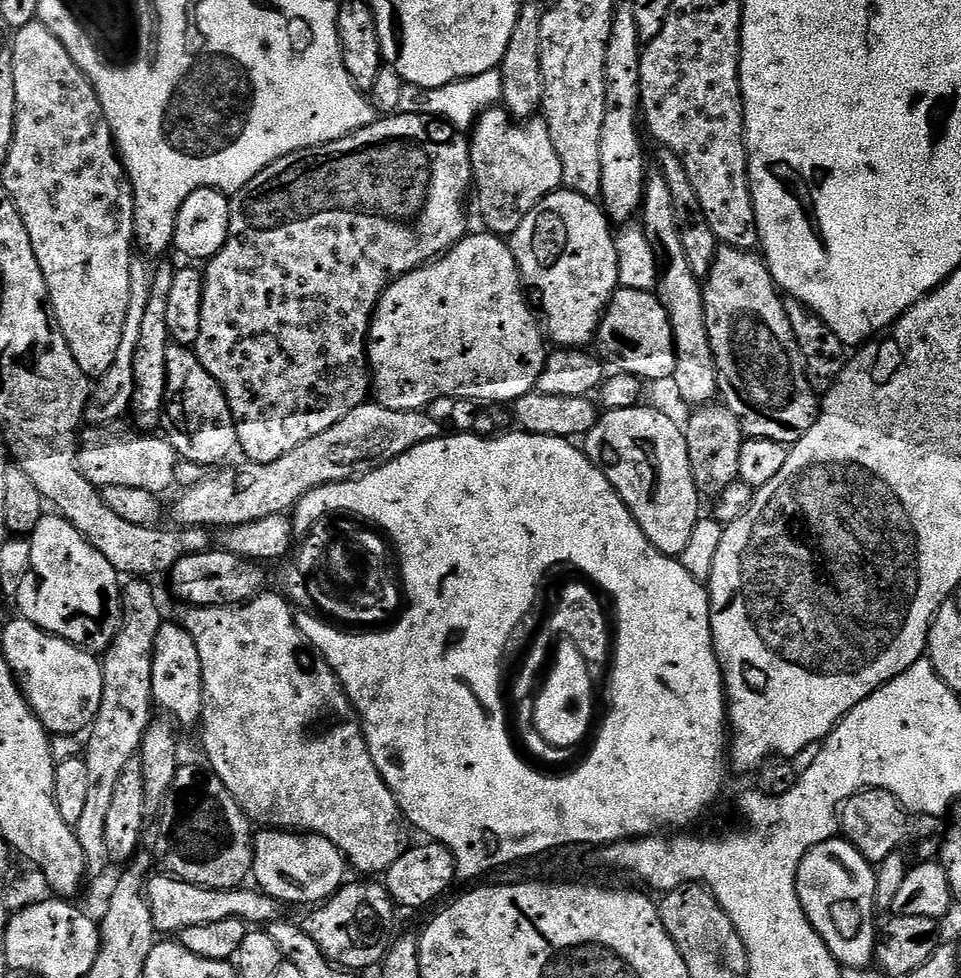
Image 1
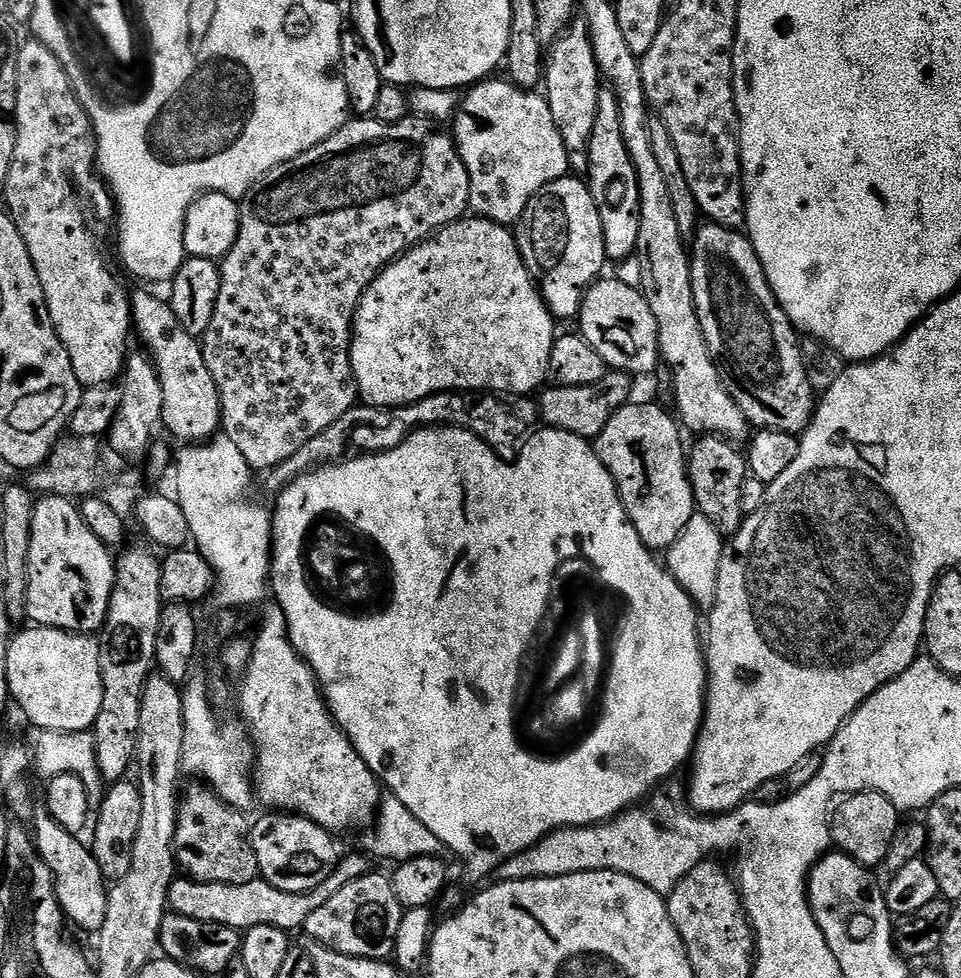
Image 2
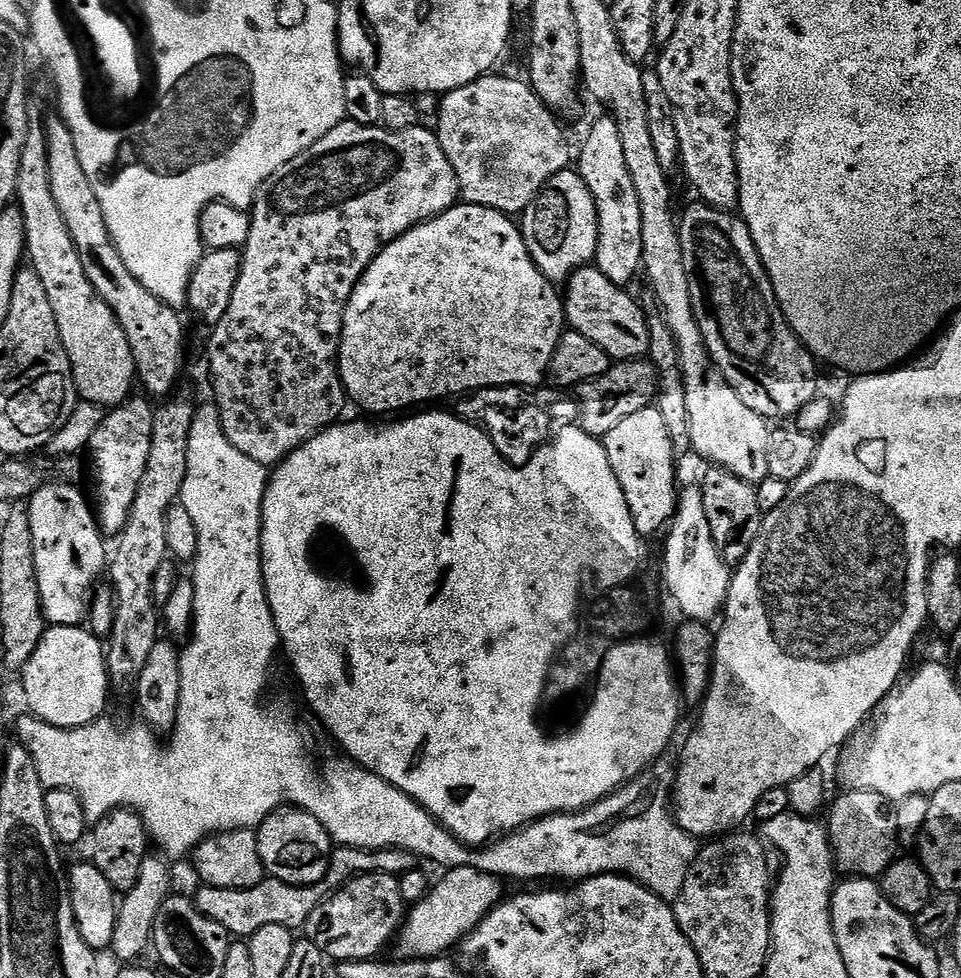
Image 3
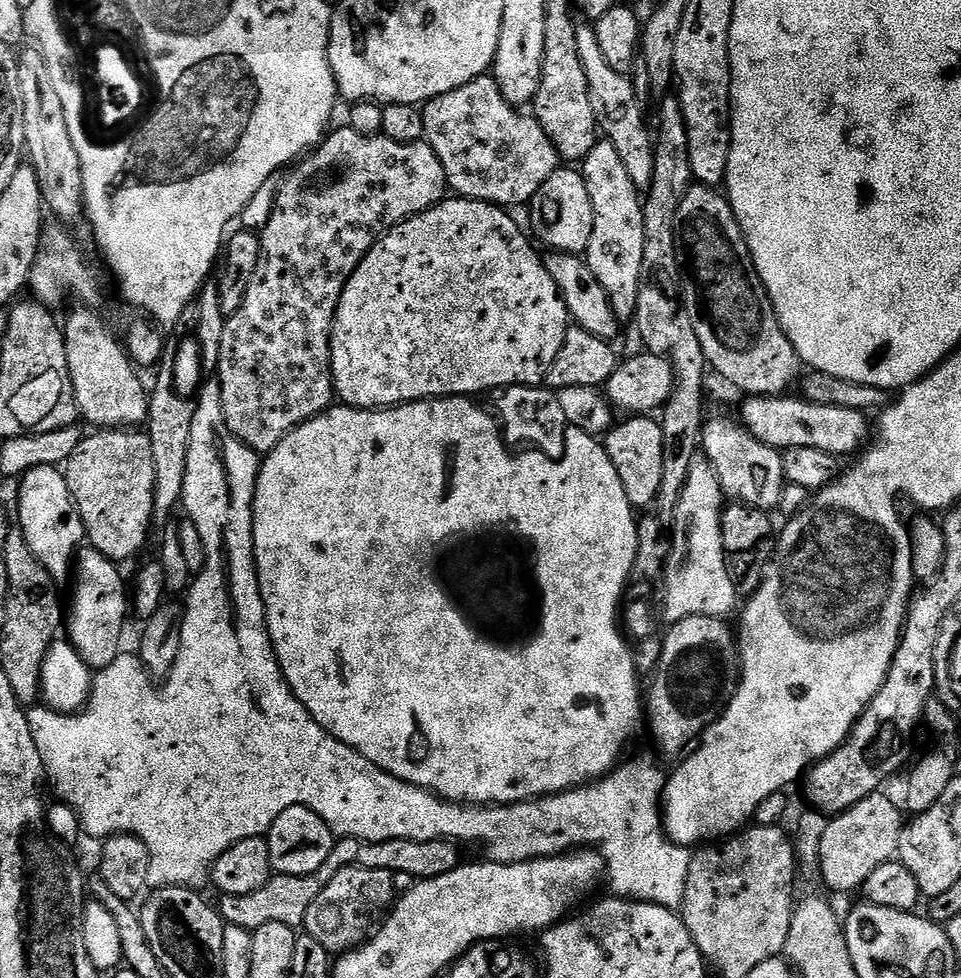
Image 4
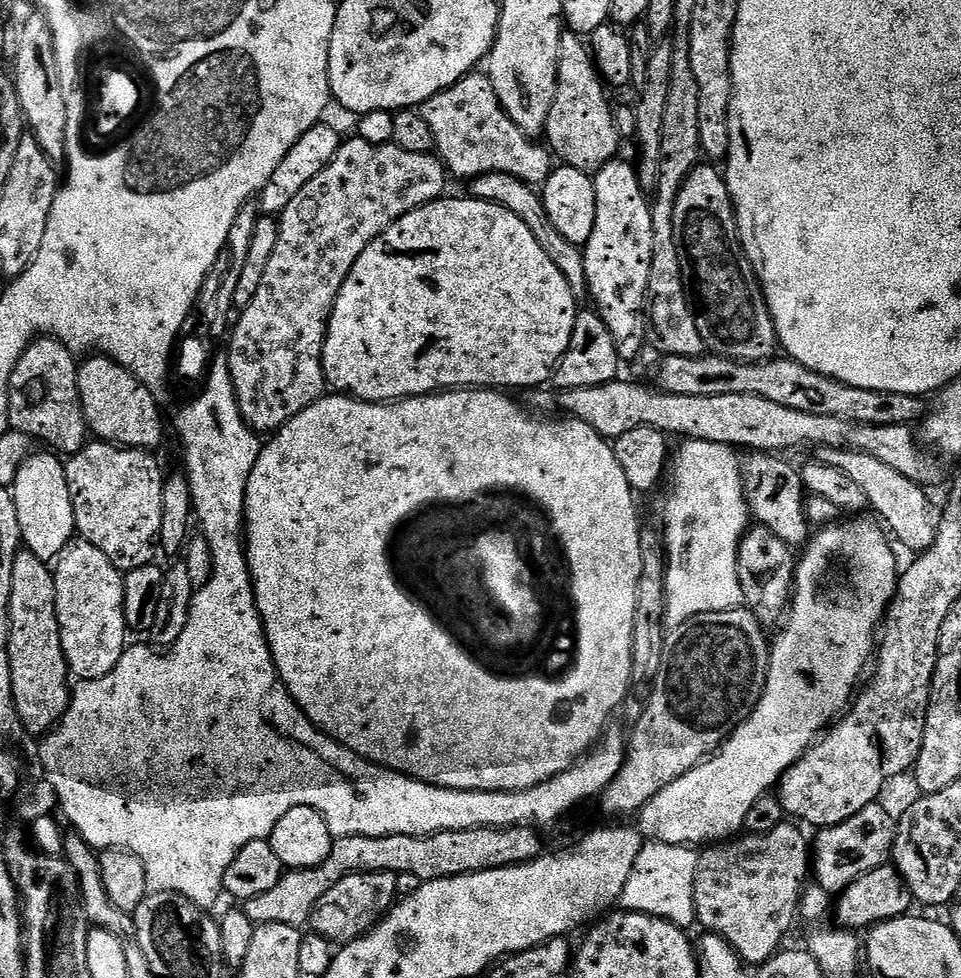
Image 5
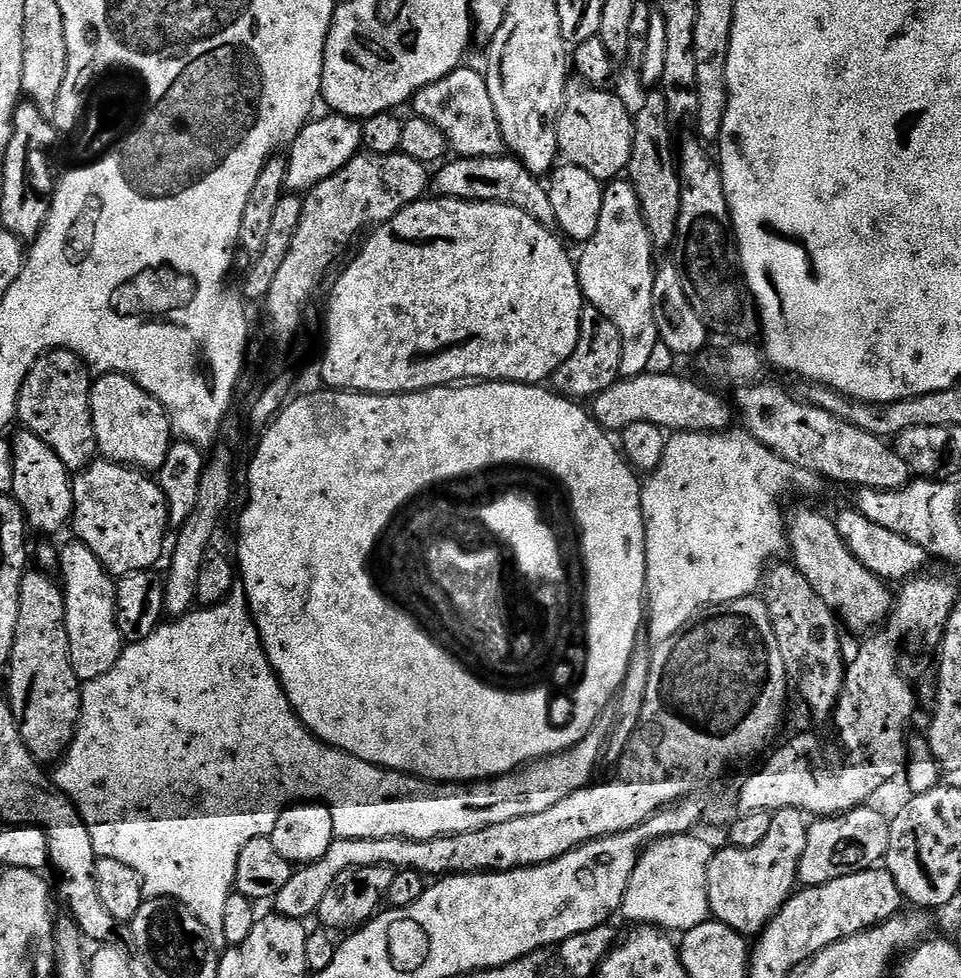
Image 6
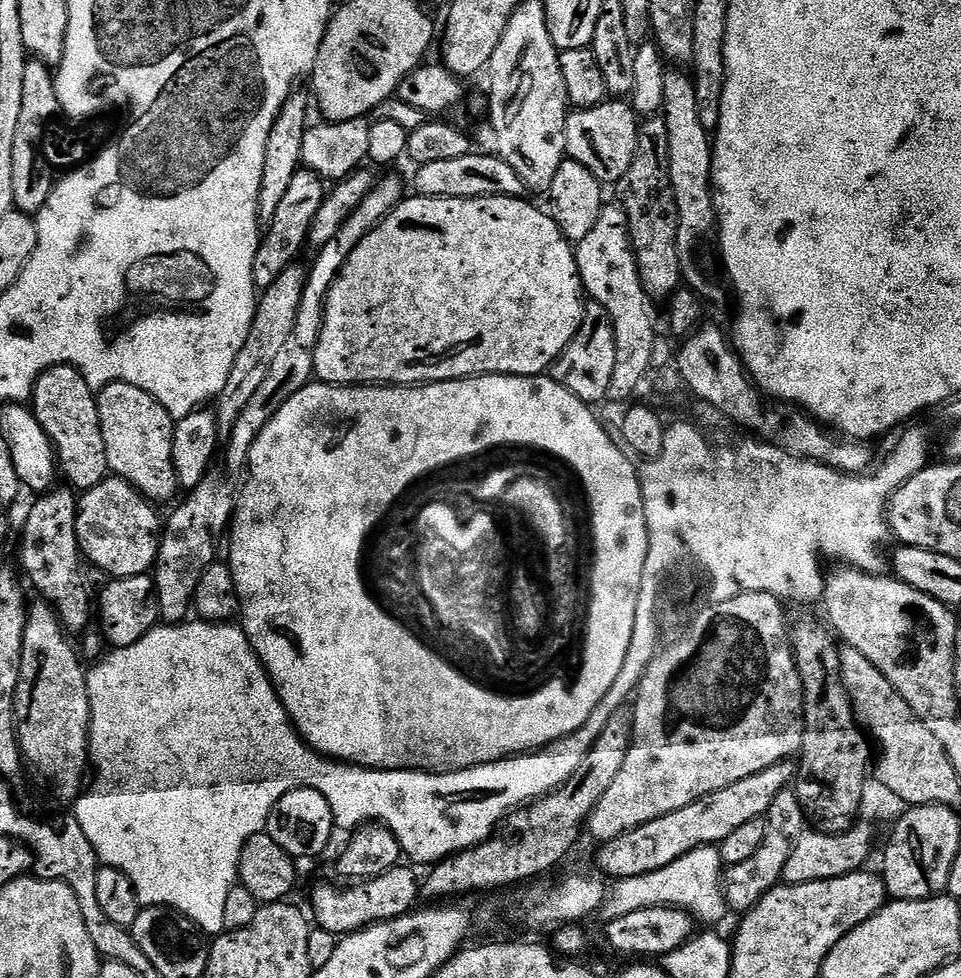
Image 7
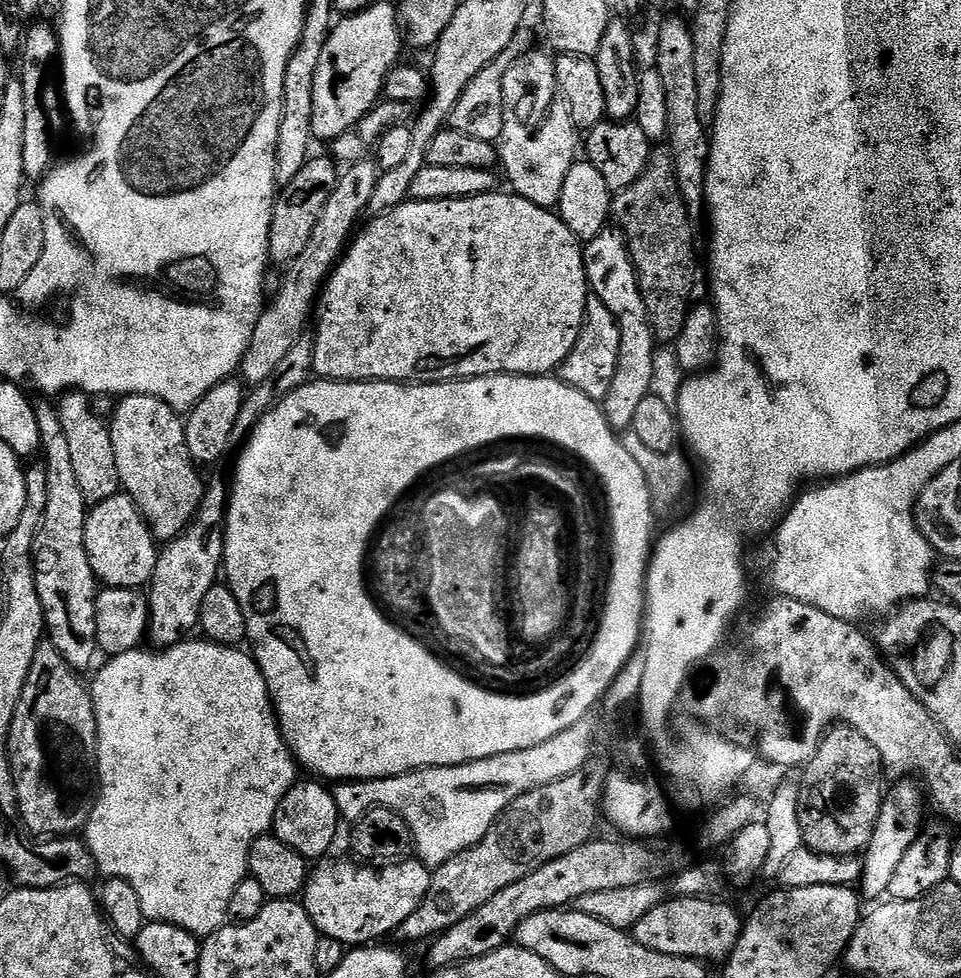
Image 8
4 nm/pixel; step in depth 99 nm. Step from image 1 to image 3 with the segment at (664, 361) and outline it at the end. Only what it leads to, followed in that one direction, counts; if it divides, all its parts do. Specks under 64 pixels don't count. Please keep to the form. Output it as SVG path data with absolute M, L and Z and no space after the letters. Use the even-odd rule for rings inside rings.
M585 266L572 273L566 281L562 299L564 319L573 332L590 338L594 346L602 346L613 361L638 360L648 355L650 334L648 316L640 309L640 304L621 285L610 282L602 270L594 266Z

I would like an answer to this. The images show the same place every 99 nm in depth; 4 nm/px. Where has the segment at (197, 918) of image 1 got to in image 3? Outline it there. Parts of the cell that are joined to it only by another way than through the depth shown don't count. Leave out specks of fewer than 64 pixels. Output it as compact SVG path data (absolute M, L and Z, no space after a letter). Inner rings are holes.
M337 847L328 862L326 874L313 884L287 884L281 880L265 878L253 888L209 888L201 887L201 892L194 896L197 910L206 914L218 926L222 926L233 937L247 938L254 930L262 926L286 926L293 930L303 929L306 918L333 892L343 888L353 876L365 876L367 872L385 872L397 878L417 867L418 857L413 852L401 848L366 848Z

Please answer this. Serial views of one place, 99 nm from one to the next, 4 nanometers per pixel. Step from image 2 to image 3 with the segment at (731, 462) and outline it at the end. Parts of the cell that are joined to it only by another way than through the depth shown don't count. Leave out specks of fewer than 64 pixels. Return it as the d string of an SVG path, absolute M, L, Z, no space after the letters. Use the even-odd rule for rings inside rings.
M712 466L707 470L709 472L704 476L704 484L699 485L702 506L706 510L706 522L710 522L714 546L729 565L735 566L750 550L754 538L760 532L762 513L758 506L756 490L753 485L742 482L724 468Z

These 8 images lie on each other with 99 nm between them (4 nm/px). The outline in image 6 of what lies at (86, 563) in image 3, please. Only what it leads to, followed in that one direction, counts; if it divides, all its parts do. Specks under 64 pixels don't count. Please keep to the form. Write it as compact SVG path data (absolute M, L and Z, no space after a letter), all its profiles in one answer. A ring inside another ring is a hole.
M20 430L16 437L11 437L12 457L14 458L14 486L11 495L24 512L24 519L29 529L37 528L40 532L56 532L67 525L72 518L72 482L68 467L38 438L33 432Z

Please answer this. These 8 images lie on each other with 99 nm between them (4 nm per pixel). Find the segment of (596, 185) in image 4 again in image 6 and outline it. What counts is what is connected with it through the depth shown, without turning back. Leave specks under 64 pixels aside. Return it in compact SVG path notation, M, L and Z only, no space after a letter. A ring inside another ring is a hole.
M617 178L604 184L602 214L594 238L583 245L580 260L575 261L580 293L591 307L602 310L622 338L621 377L642 376L653 367L656 348L661 347L658 322L654 322L654 278L657 265L652 264L654 249L642 210L627 179Z

